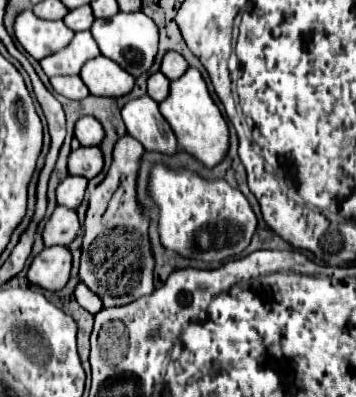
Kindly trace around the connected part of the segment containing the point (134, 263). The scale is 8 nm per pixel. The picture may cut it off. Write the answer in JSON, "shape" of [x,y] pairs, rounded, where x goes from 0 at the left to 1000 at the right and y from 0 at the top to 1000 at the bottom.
{"shape":[[[362,335],[317,375],[317,411],[295,451],[250,486],[250,521],[233,562],[228,612],[228,708],[289,758],[289,773],[362,768],[430,738],[430,642],[419,617],[419,552],[396,537],[379,501],[379,451],[402,365]]]}

